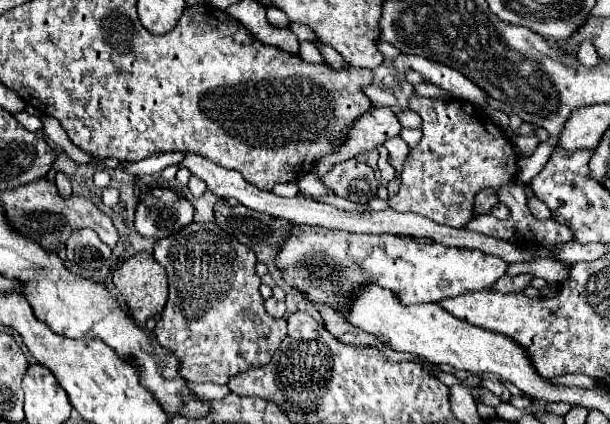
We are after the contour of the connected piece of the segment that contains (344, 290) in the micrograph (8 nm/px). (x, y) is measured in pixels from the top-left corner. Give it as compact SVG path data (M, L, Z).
M293 226L283 250L275 256L275 264L283 270L289 286L307 294L311 302L323 302L327 306L337 302L333 296L345 302L349 292L363 282L375 282L393 290L403 304L441 302L443 298L491 288L509 268L503 258L483 254L481 250L417 244L391 234L347 234L317 226Z

